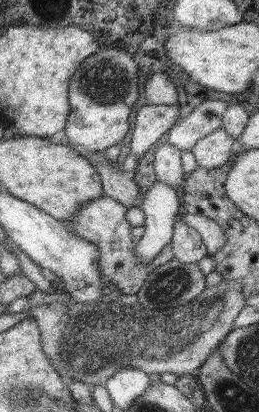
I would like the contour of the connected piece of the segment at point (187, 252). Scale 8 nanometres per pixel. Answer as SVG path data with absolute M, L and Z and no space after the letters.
M179 218L174 227L170 245L175 253L175 257L182 262L199 262L200 259L208 256L206 245L204 245L198 231Z

